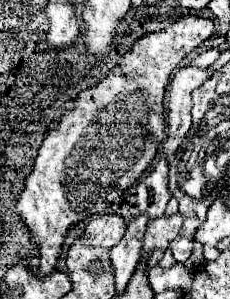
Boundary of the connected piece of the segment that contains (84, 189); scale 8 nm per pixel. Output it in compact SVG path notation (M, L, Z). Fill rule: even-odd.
M183 16L177 18L169 28L139 38L133 48L121 58L121 62L93 88L83 90L71 108L59 118L59 122L47 132L35 156L31 174L23 192L17 200L17 214L29 230L29 236L37 242L39 266L37 276L45 278L55 270L55 262L61 254L63 238L71 224L81 222L93 214L103 214L107 206L123 198L123 192L135 184L149 164L153 162L159 146L165 142L165 120L163 120L163 96L165 86L173 68L197 46L201 46L213 34L213 20Z

